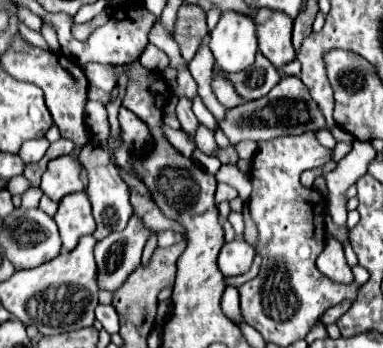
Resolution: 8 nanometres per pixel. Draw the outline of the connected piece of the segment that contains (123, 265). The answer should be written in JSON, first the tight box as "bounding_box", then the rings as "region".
{"bounding_box":[94,215,150,291],"region":[[[134,215],[120,233],[112,233],[108,239],[102,239],[94,247],[94,257],[98,265],[98,287],[106,291],[118,289],[126,277],[140,265],[142,249],[150,237],[146,229]]]}

